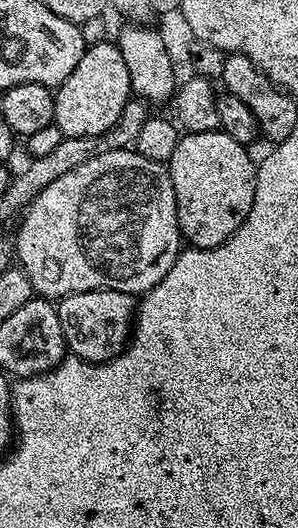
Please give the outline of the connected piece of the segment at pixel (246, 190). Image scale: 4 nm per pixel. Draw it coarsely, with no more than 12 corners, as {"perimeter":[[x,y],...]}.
{"perimeter":[[224,130],[166,164],[181,236],[217,247],[254,205],[257,164]]}

